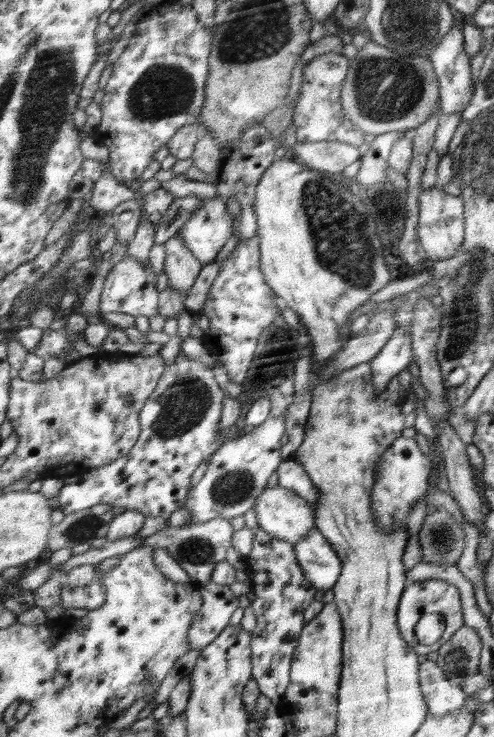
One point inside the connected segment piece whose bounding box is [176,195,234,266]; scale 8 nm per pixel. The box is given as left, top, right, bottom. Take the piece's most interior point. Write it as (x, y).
(207, 230)

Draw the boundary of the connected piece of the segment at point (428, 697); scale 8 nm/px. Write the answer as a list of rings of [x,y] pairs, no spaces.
[[[428,659],[420,664],[418,680],[430,715],[444,716],[465,704],[467,694],[462,691],[462,687],[446,676],[434,661]]]

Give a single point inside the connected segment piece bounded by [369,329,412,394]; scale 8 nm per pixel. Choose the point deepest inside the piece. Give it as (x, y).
(395, 355)

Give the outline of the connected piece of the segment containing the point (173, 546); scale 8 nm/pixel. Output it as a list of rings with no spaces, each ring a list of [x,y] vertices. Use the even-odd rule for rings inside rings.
[[[216,518],[198,525],[187,525],[183,527],[166,527],[146,540],[142,540],[140,548],[160,547],[166,549],[176,564],[180,565],[194,584],[205,585],[212,580],[213,570],[217,562],[222,562],[227,557],[226,550],[233,545],[232,526],[230,521],[224,518]]]

